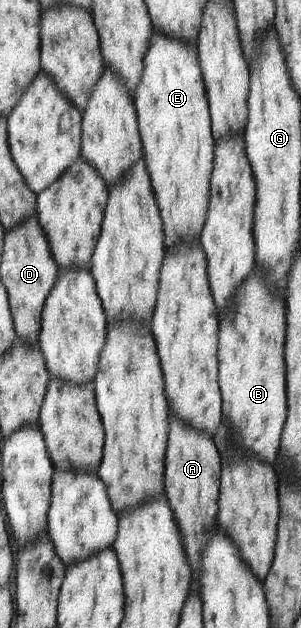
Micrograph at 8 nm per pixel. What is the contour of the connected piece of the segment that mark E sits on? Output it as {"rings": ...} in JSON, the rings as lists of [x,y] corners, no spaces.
{"rings":[[[155,30],[144,63],[135,104],[144,159],[164,220],[167,254],[182,243],[195,243],[202,237],[212,197],[216,140],[197,47]]]}

